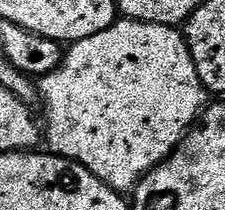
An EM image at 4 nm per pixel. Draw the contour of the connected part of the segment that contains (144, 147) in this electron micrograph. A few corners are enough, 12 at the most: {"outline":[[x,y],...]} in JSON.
{"outline":[[117,20],[38,79],[50,153],[134,188],[209,102],[184,35]]}

